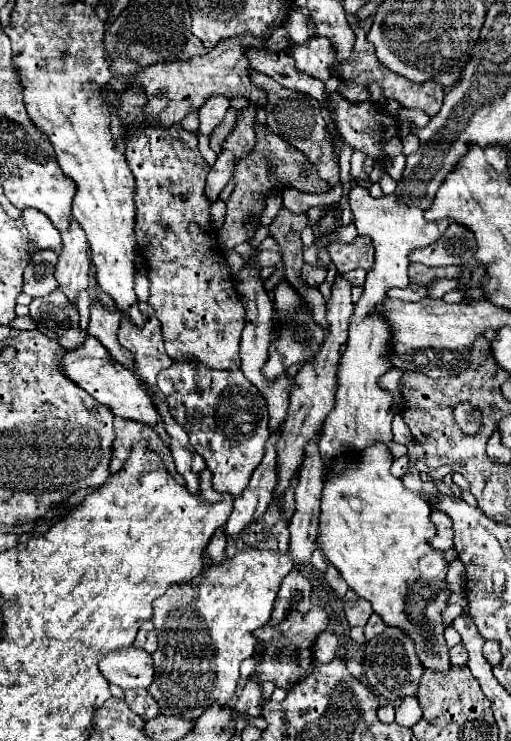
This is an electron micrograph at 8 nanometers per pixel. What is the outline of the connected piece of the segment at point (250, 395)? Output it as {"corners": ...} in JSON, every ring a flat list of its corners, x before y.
{"corners":[[174,362,158,374,158,388,166,396,172,418,188,432,192,448,212,472,214,490,242,494,270,436,264,396,244,378,242,370,212,370,200,362]]}

